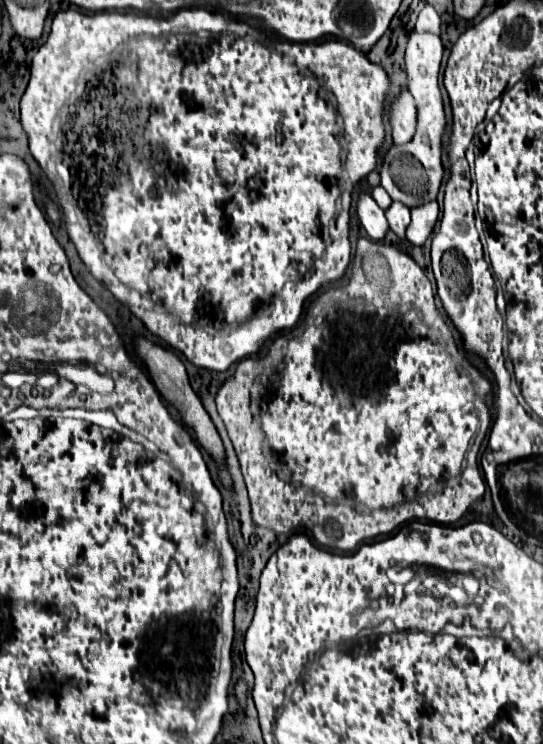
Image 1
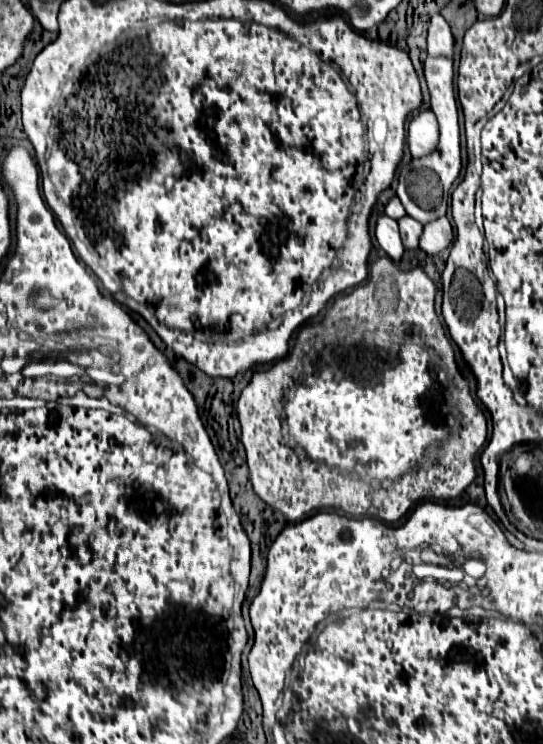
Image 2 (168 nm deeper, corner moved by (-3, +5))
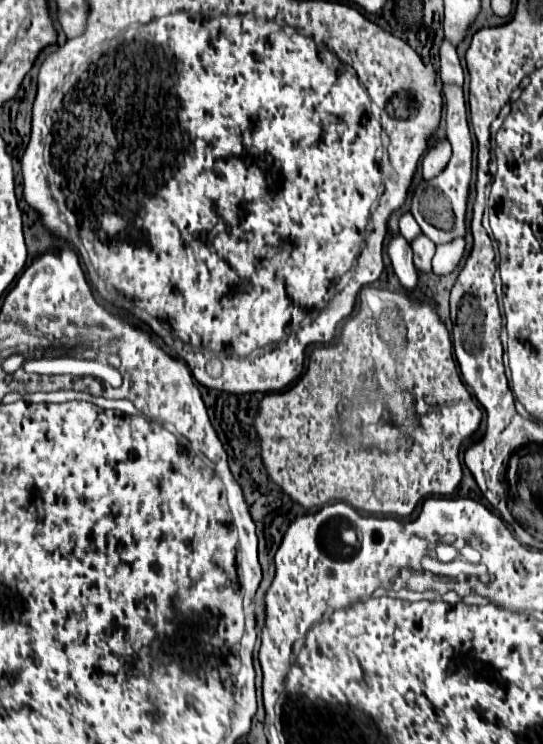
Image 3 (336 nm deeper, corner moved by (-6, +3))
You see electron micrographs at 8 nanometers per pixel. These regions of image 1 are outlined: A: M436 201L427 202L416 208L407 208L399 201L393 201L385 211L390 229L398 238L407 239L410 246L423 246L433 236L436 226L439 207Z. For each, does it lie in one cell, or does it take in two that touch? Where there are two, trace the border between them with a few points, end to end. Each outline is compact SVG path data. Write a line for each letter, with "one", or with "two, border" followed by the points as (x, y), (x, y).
A: two, border (411, 209), (410, 223), (405, 229), (406, 238)

